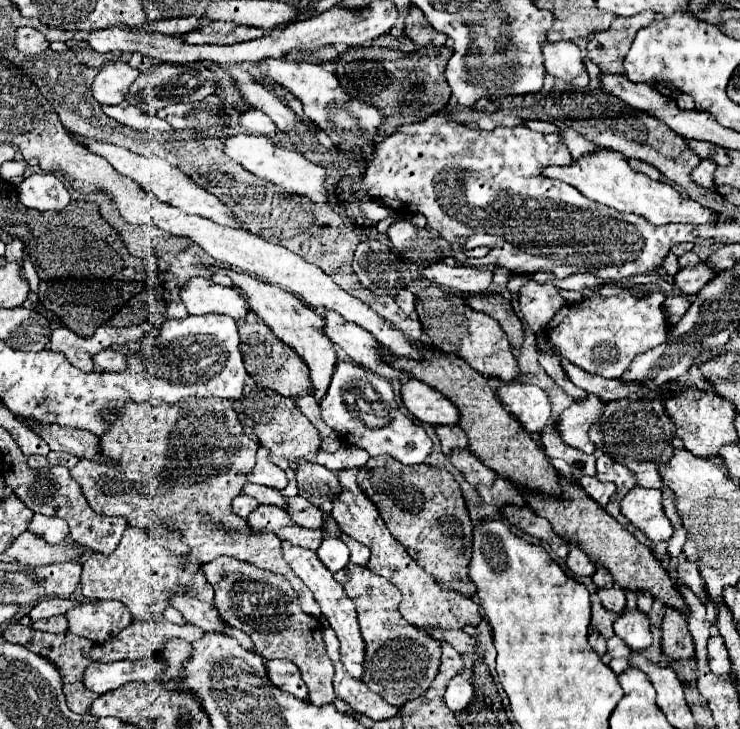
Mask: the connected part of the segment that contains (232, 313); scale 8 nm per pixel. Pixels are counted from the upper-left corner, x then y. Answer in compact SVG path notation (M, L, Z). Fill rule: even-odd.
M193 277L181 289L181 301L185 303L189 315L223 313L239 323L245 321L249 313L245 297L235 287L225 287L205 277Z

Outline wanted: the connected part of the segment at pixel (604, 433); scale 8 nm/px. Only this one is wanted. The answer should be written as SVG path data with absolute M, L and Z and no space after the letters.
M627 397L627 399L617 399L605 405L603 409L603 417L601 421L591 427L589 435L591 441L595 443L595 447L607 455L611 455L611 459L615 459L617 463L629 467L631 471L635 471L637 475L637 483L641 487L651 487L651 489L661 489L663 493L663 509L665 515L669 517L669 521L675 527L673 537L669 539L669 553L673 553L673 557L677 559L681 553L681 547L687 539L687 531L675 511L675 493L671 493L671 489L661 481L659 475L659 467L663 465L663 453L661 453L661 439L663 439L663 425L661 425L661 401L659 399L637 399L637 397Z

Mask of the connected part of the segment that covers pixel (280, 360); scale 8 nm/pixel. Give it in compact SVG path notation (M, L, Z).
M239 323L239 333L241 333L241 353L245 359L245 369L255 379L257 385L273 389L287 399L299 399L299 395L311 393L311 379L307 365L265 323Z

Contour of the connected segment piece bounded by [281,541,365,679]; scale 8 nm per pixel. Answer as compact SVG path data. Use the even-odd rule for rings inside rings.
M281 541L281 551L283 551L285 561L295 571L295 575L299 575L299 579L303 579L303 583L313 591L315 601L321 605L321 613L327 617L329 625L337 633L337 639L341 643L341 663L345 665L347 673L351 677L355 677L355 679L361 679L363 677L363 651L365 651L365 643L363 643L363 637L359 633L359 625L355 621L355 605L353 605L353 601L345 595L343 587L335 581L333 573L321 563L321 559L317 557L315 551L307 551L305 547L295 547L295 545L283 543L283 541Z

